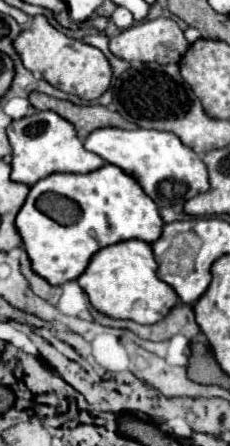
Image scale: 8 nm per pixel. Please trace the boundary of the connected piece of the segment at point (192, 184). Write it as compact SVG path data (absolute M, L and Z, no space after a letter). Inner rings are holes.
M105 127L93 131L85 139L85 149L97 153L107 163L121 167L125 173L137 177L143 191L157 203L157 207L171 207L183 211L183 205L199 193L205 193L209 185L207 165L191 147L183 145L175 133L157 131L157 129L117 129Z

